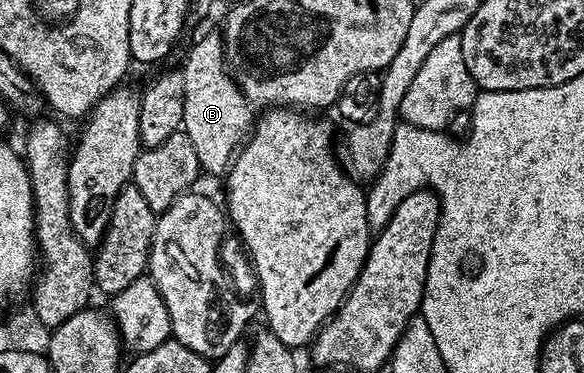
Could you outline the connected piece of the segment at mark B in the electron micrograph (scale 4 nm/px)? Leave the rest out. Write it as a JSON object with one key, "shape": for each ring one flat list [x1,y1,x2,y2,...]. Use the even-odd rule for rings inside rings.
{"shape":[[219,34,204,35,189,49,182,82,186,85,182,130,194,141,201,172,223,176,254,126,254,111,224,62,224,40]]}

